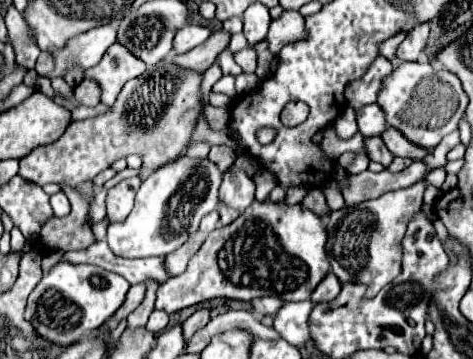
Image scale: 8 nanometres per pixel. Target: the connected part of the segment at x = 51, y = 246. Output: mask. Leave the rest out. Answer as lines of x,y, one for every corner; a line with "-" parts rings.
61,184
63,192
71,201
71,212
66,218
50,218
40,232
48,250
84,250
94,244
92,228
88,226
88,206
76,188

